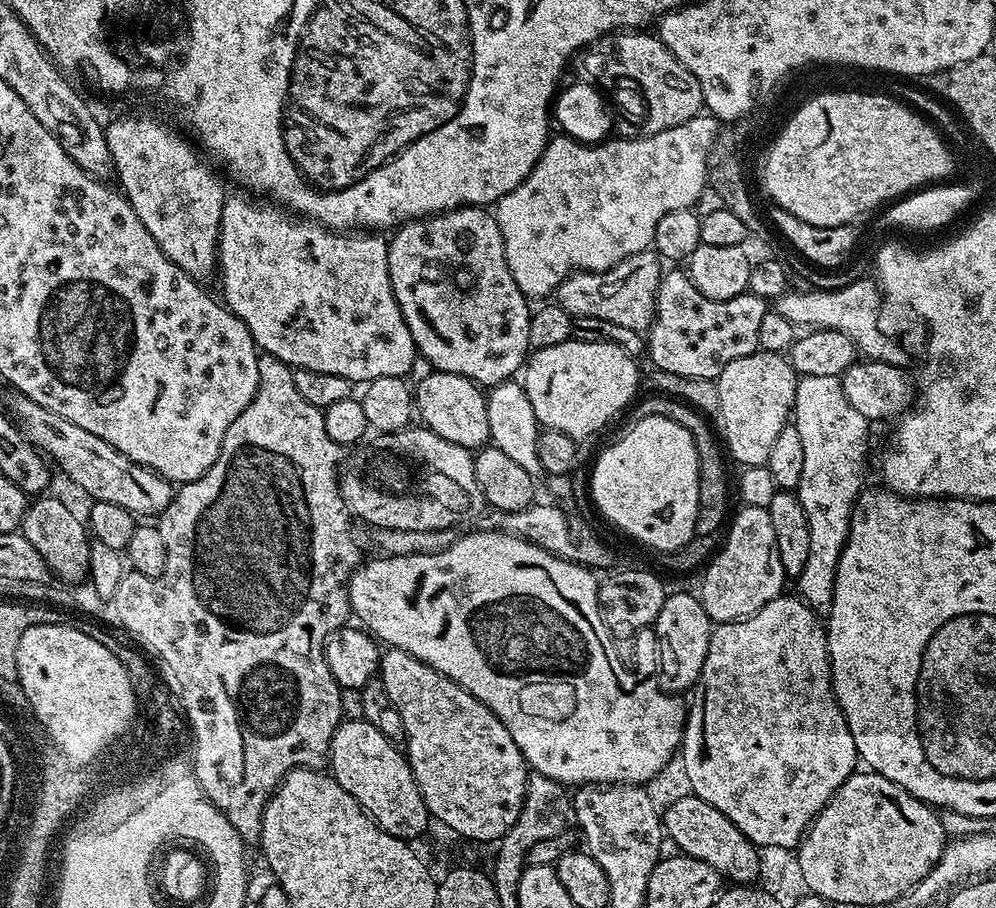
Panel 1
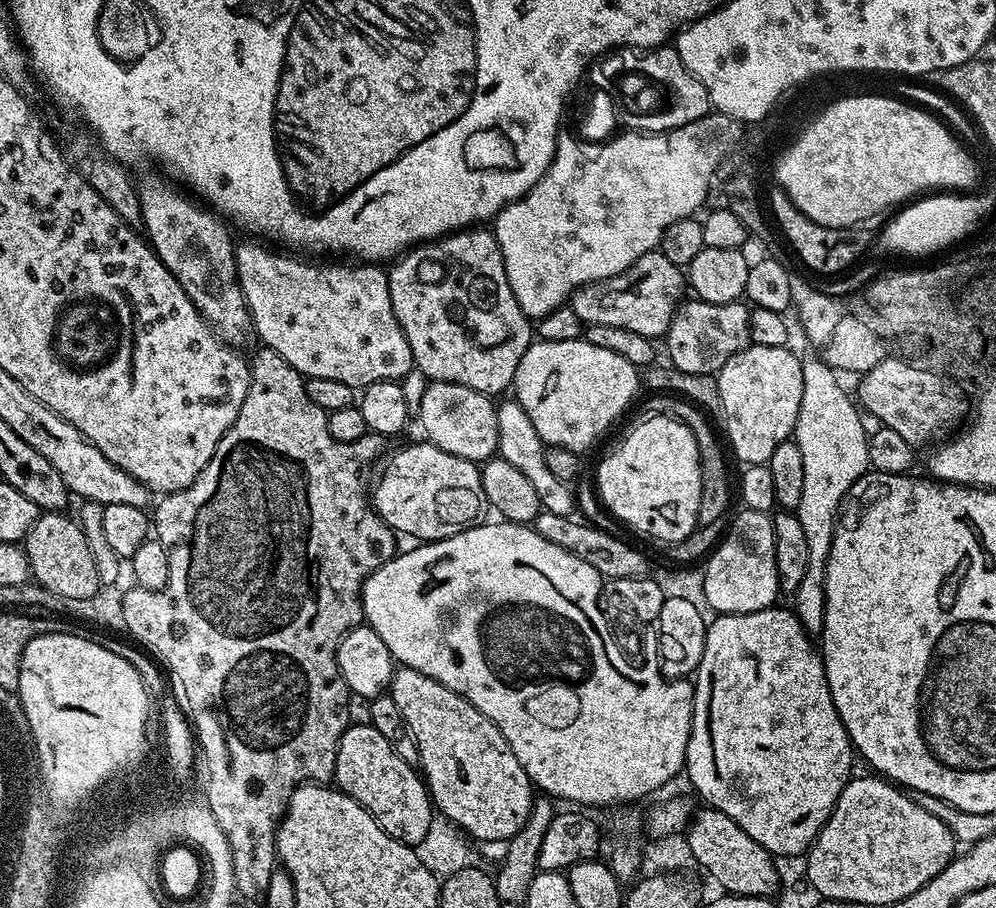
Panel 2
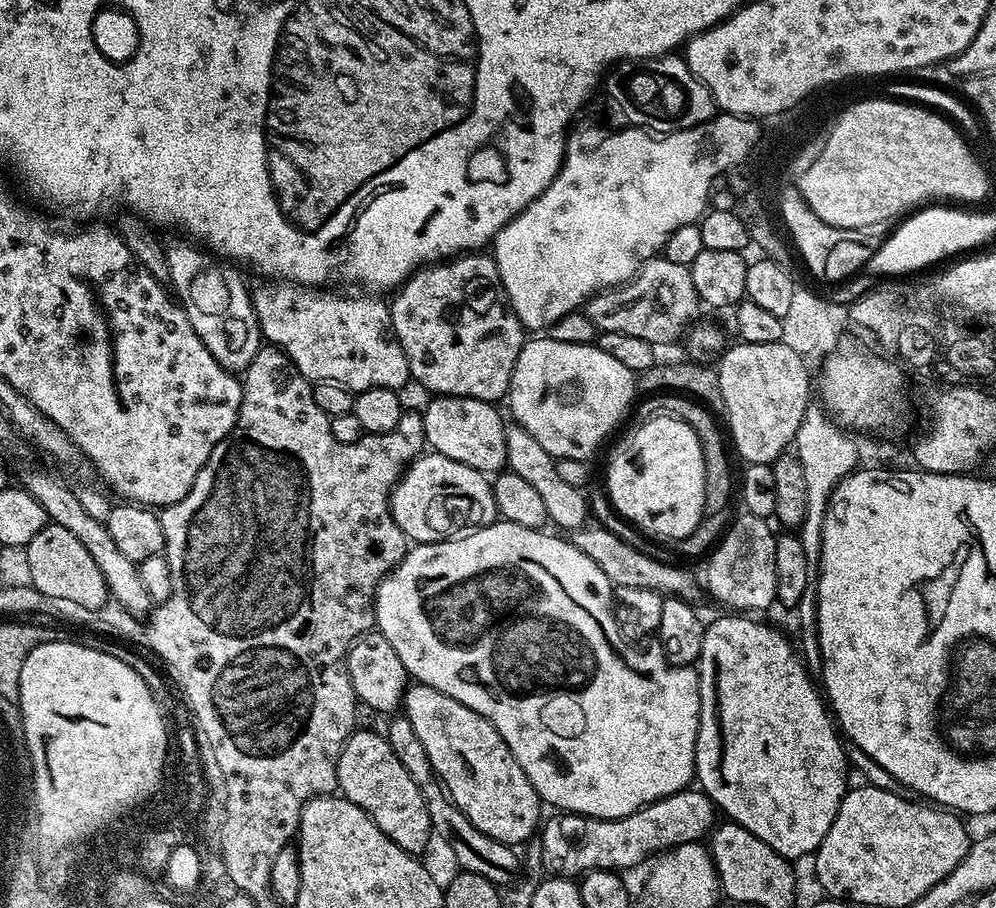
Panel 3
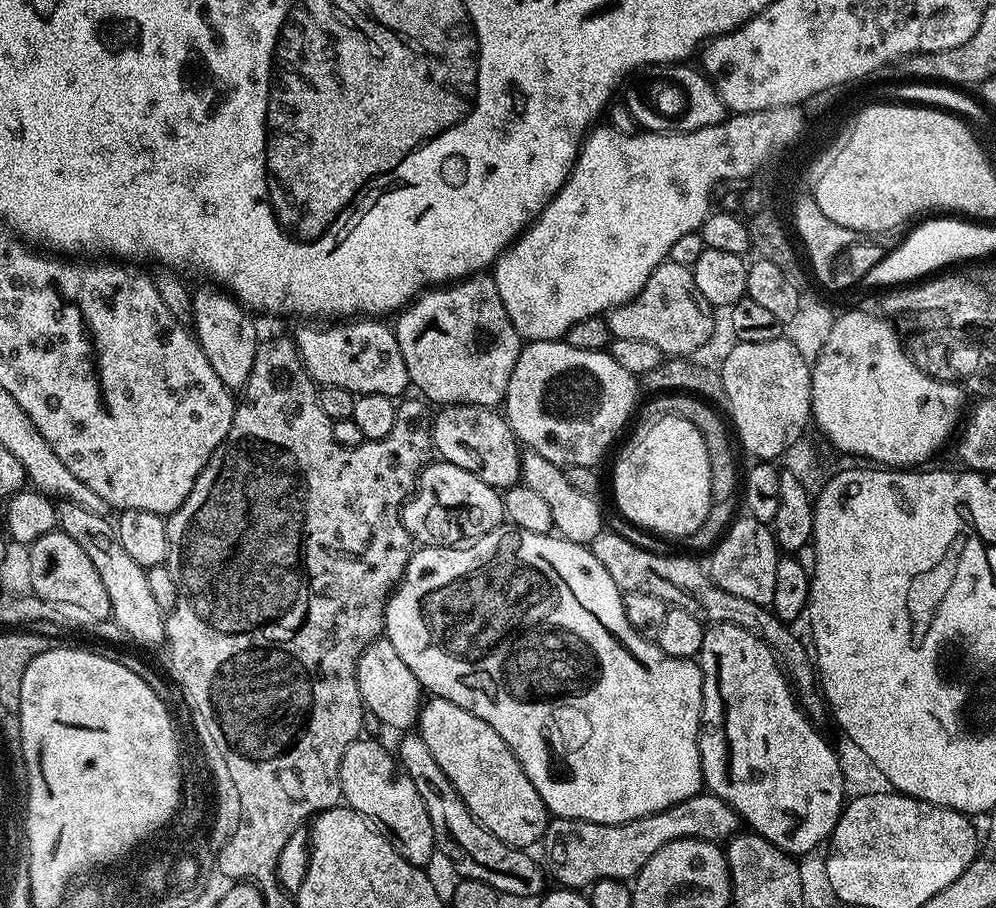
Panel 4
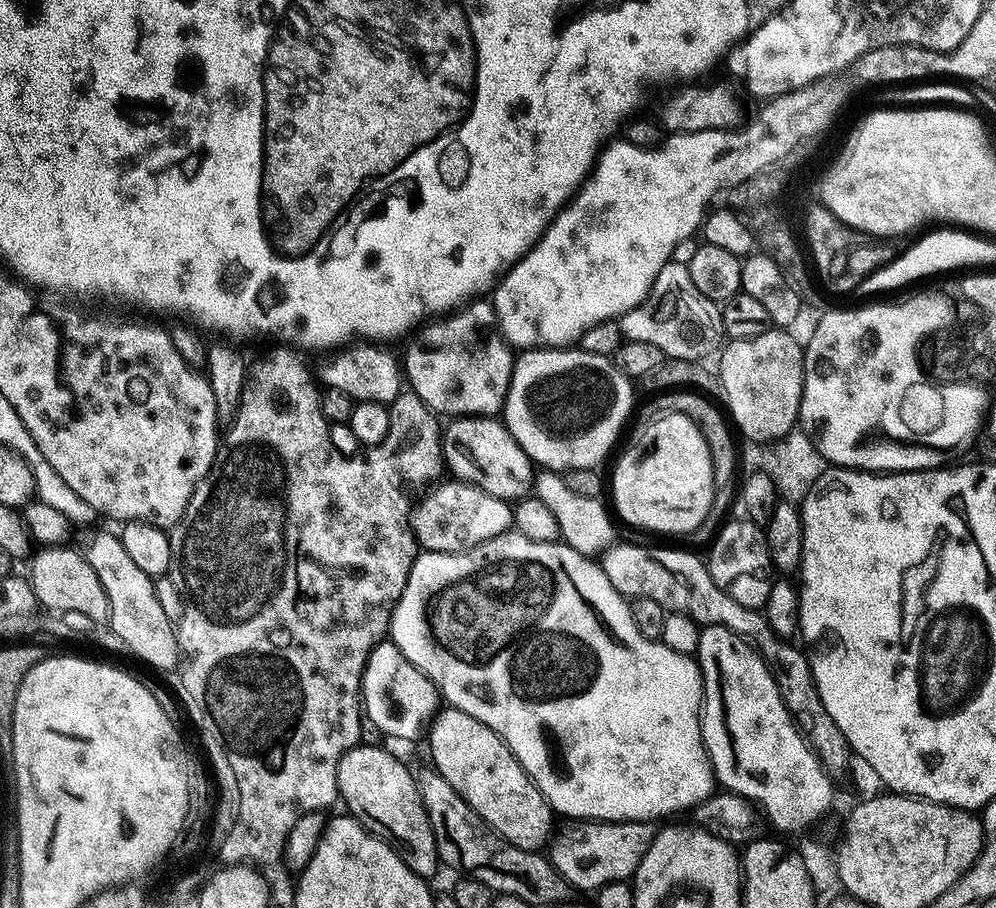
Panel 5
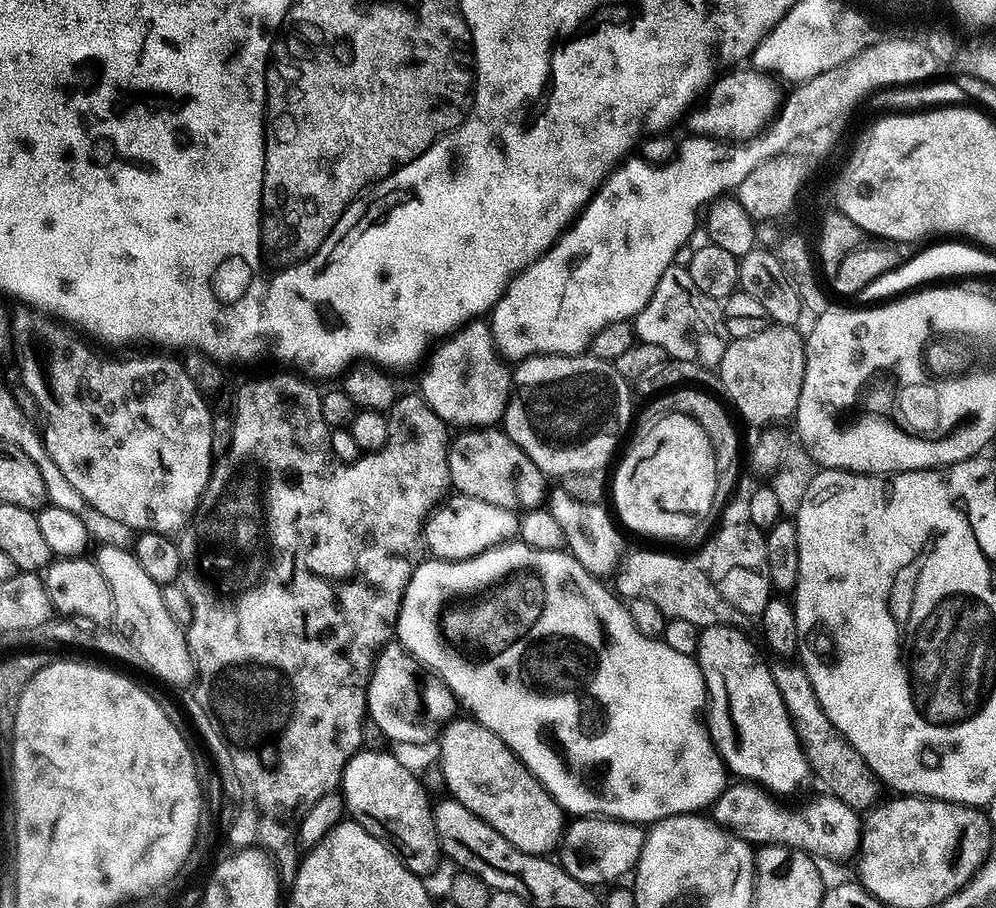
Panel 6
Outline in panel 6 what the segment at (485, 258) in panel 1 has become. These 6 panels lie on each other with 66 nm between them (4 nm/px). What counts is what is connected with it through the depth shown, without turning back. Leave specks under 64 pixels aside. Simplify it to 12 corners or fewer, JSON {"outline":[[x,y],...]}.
{"outline":[[475,318],[431,349],[418,392],[445,424],[503,421],[512,372]]}

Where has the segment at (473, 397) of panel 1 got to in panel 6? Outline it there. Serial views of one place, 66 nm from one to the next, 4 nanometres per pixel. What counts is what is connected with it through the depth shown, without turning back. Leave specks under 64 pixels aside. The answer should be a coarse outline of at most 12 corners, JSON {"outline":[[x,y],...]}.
{"outline":[[499,427],[457,431],[457,493],[514,513],[545,503],[545,473]]}

